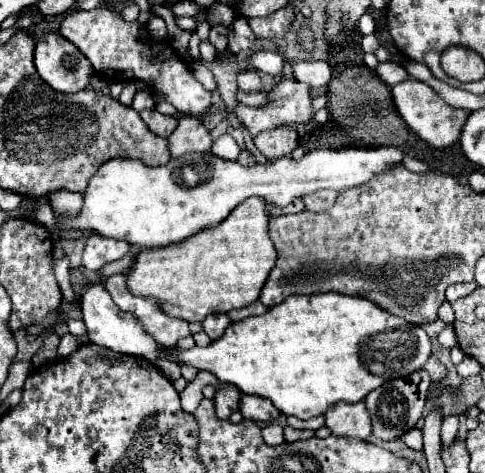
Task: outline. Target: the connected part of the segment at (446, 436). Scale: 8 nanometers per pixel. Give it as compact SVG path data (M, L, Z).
M448 416L442 422L442 448L450 448L456 440L458 432L458 416Z

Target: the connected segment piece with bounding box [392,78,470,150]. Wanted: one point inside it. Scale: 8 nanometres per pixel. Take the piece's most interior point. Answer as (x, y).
(431, 117)

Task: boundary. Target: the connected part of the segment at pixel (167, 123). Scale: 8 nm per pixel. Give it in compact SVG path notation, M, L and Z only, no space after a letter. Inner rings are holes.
M152 110L152 112L142 112L140 116L142 116L142 120L146 122L148 130L152 130L152 132L154 132L156 136L160 136L160 138L168 138L168 136L172 134L172 130L176 130L176 126L178 126L178 118L174 118L174 116L164 116L164 114L156 112L156 110Z

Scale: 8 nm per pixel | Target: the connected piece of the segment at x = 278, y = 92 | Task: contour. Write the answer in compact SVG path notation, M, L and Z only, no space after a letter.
M280 78L270 92L270 106L266 108L236 108L236 116L240 122L248 128L250 136L282 126L282 124L302 124L312 120L312 106L310 106L310 94L308 86L300 84L296 80Z

